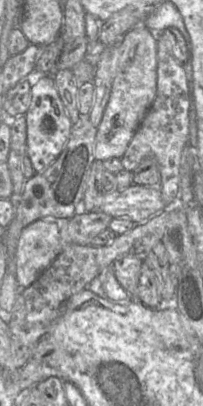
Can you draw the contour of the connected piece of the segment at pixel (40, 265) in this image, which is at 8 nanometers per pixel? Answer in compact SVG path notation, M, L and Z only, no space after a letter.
M39 219L26 226L21 232L16 251L19 286L31 286L60 252L60 223Z

